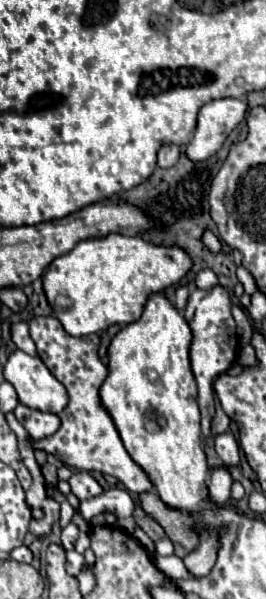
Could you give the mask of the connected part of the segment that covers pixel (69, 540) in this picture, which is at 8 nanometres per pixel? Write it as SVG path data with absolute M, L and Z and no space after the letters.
M70 522L70 524L62 530L62 546L64 546L66 550L72 550L74 544L76 544L76 540L78 540L78 528Z

